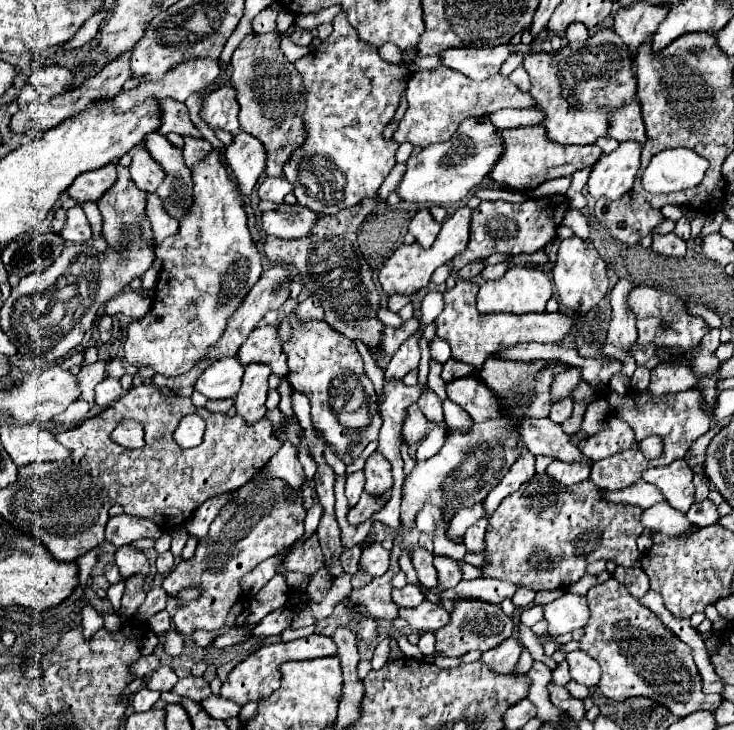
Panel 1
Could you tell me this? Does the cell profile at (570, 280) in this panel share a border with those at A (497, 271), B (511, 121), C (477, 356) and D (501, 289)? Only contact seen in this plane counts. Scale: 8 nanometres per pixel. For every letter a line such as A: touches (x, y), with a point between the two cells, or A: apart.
A: apart
B: apart
C: touches (575, 315)
D: touches (553, 284)

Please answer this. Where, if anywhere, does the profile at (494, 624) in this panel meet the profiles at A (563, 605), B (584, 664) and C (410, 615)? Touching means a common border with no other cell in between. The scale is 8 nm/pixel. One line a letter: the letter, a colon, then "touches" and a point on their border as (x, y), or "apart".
A: apart
B: apart
C: touches (445, 624)

